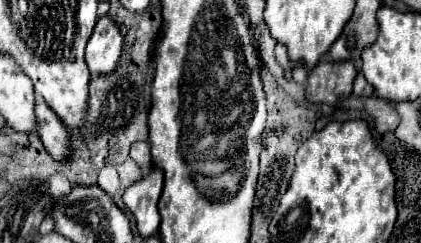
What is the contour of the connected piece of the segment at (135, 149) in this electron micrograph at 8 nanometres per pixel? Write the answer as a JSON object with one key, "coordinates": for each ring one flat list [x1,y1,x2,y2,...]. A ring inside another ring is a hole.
{"coordinates":[[136,141,136,143,132,145,132,149,130,149,130,157,132,157,140,167,150,165,150,163,152,163,150,143,146,143,146,141]]}

